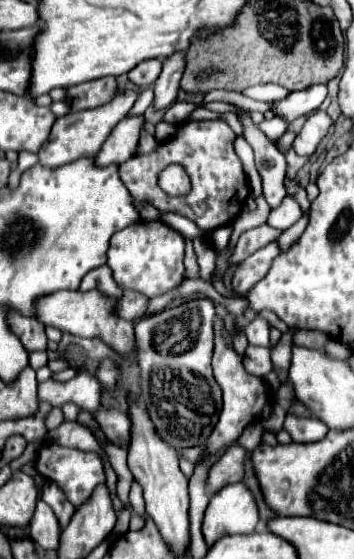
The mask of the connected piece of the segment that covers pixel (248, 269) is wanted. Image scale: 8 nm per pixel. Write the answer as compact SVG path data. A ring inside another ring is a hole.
M269 242L267 246L257 250L253 254L253 258L247 258L245 262L241 262L241 266L237 268L235 278L233 278L235 290L245 296L255 286L255 282L259 282L269 272L271 262L277 254L279 254L277 242Z

